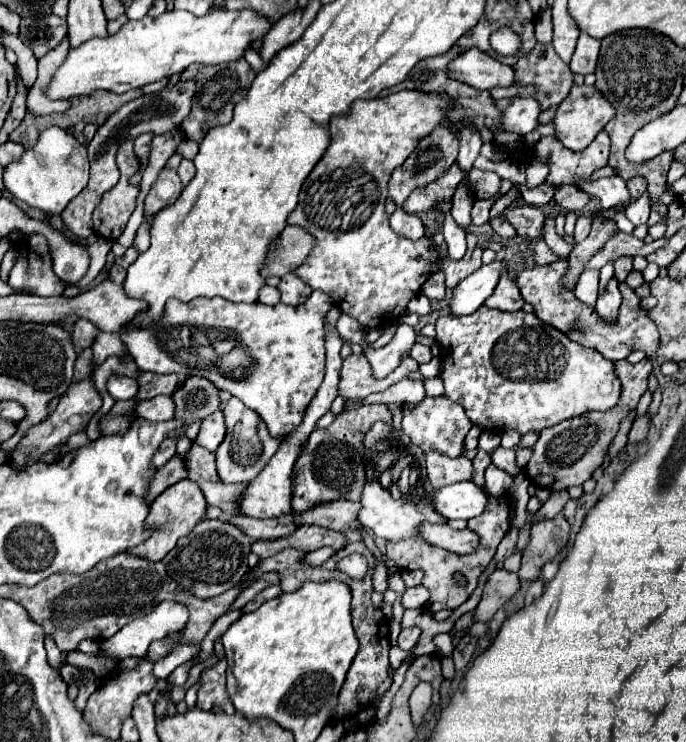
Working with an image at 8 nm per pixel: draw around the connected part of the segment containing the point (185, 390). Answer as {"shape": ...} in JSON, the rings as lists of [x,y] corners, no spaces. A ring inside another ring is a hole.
{"shape":[[[189,376],[183,386],[171,394],[171,400],[175,404],[175,420],[183,422],[183,426],[177,428],[179,436],[185,436],[185,426],[201,422],[221,408],[219,388],[201,376]]]}

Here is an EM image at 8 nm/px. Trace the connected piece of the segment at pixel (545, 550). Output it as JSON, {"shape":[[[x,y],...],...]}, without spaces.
{"shape":[[[563,514],[553,520],[543,520],[531,526],[531,542],[523,552],[523,564],[519,574],[521,582],[533,582],[539,578],[543,564],[551,562],[569,542],[569,524]]]}

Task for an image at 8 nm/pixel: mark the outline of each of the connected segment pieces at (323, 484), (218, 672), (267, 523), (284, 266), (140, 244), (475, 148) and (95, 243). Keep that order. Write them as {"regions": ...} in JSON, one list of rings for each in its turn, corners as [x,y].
{"regions":[[[[371,404],[371,406],[363,406],[359,410],[353,412],[343,412],[335,418],[335,422],[325,428],[325,430],[313,430],[309,440],[307,440],[307,448],[301,452],[301,456],[295,462],[295,470],[293,470],[293,510],[295,512],[305,512],[311,510],[319,504],[331,502],[331,500],[359,500],[363,494],[363,484],[367,484],[367,474],[365,474],[365,464],[363,464],[363,440],[367,430],[377,422],[383,420],[385,424],[393,422],[393,414],[389,412],[389,408],[385,404]]],[[[225,660],[203,670],[203,684],[197,696],[197,708],[211,710],[215,704],[225,710],[225,714],[235,714],[231,700],[225,694]]],[[[229,516],[229,522],[239,526],[249,538],[253,540],[277,540],[283,536],[289,536],[289,532],[295,532],[295,516],[277,516],[267,520],[257,520],[249,516]]],[[[287,226],[279,240],[273,244],[267,266],[263,268],[263,276],[285,276],[299,268],[301,262],[307,262],[309,250],[315,246],[315,238],[305,230],[297,226]]],[[[147,218],[143,220],[143,224],[139,226],[139,230],[137,230],[137,236],[135,236],[135,242],[133,242],[133,246],[139,250],[139,252],[143,252],[143,250],[147,250],[149,248],[149,230],[151,230],[151,224],[147,222]]],[[[447,120],[447,124],[449,124],[451,128],[455,128],[455,130],[461,132],[461,136],[459,136],[461,148],[459,148],[457,164],[459,164],[459,168],[463,168],[465,176],[469,176],[469,172],[471,172],[471,168],[473,168],[473,162],[475,162],[475,158],[479,156],[479,150],[481,150],[481,144],[483,144],[483,142],[481,142],[481,138],[479,138],[479,134],[477,134],[475,130],[467,130],[467,128],[463,128],[461,124],[455,124],[455,122],[451,122],[451,120]]],[[[91,236],[91,238],[89,238],[87,250],[89,250],[89,254],[91,254],[91,266],[89,266],[89,270],[87,270],[87,274],[85,274],[85,280],[77,284],[79,288],[89,286],[89,282],[103,270],[103,266],[105,266],[105,256],[107,256],[107,252],[111,250],[111,246],[113,246],[113,240],[107,240],[107,238],[103,238],[103,236]]]]}

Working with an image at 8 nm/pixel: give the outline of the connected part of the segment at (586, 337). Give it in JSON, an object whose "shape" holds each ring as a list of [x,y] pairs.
{"shape":[[[557,260],[547,266],[535,266],[535,268],[521,270],[517,274],[515,284],[521,290],[523,300],[533,304],[537,318],[541,318],[545,324],[559,328],[571,340],[599,350],[603,356],[607,356],[609,360],[615,360],[615,362],[627,358],[635,350],[645,352],[649,358],[659,350],[659,332],[657,332],[655,324],[649,320],[647,312],[639,308],[639,298],[625,282],[619,282],[619,290],[623,296],[623,304],[619,308],[619,320],[615,324],[605,324],[597,318],[595,310],[585,306],[583,302],[579,302],[573,292],[561,290],[561,276],[565,274],[565,270],[567,270],[567,260]]]}

